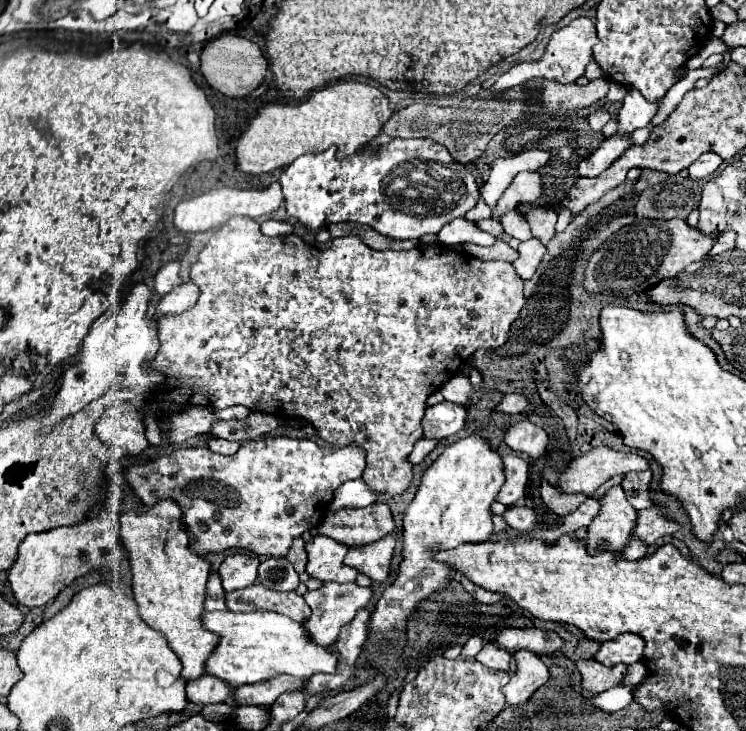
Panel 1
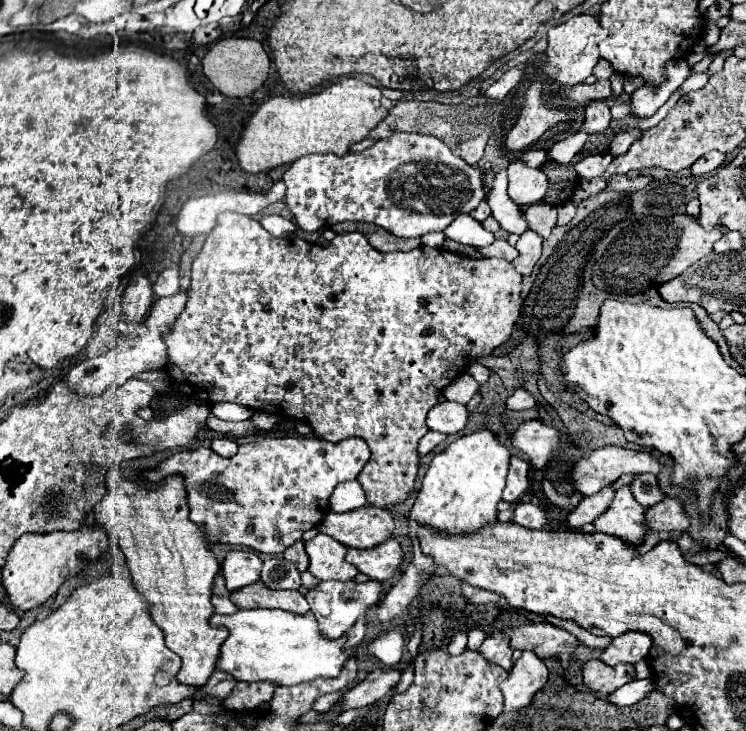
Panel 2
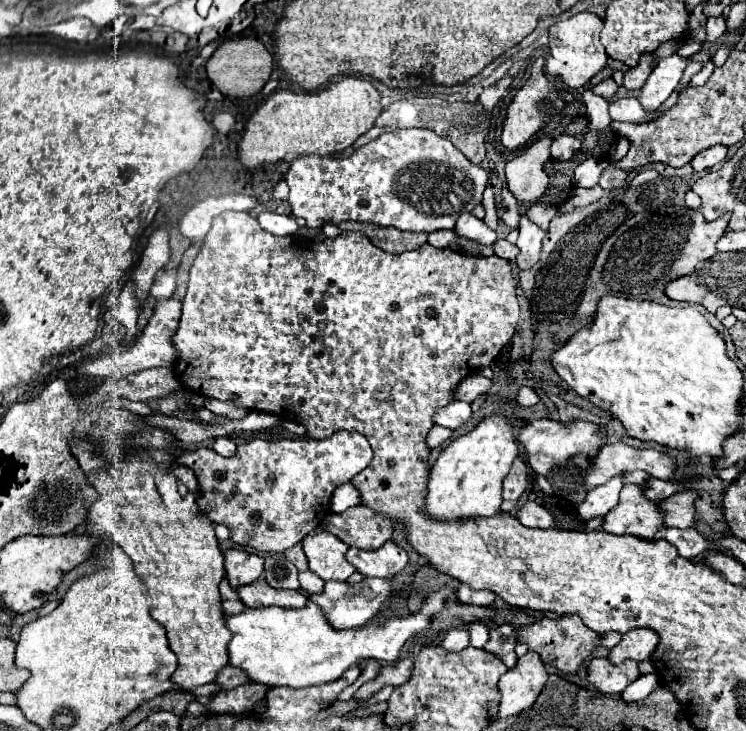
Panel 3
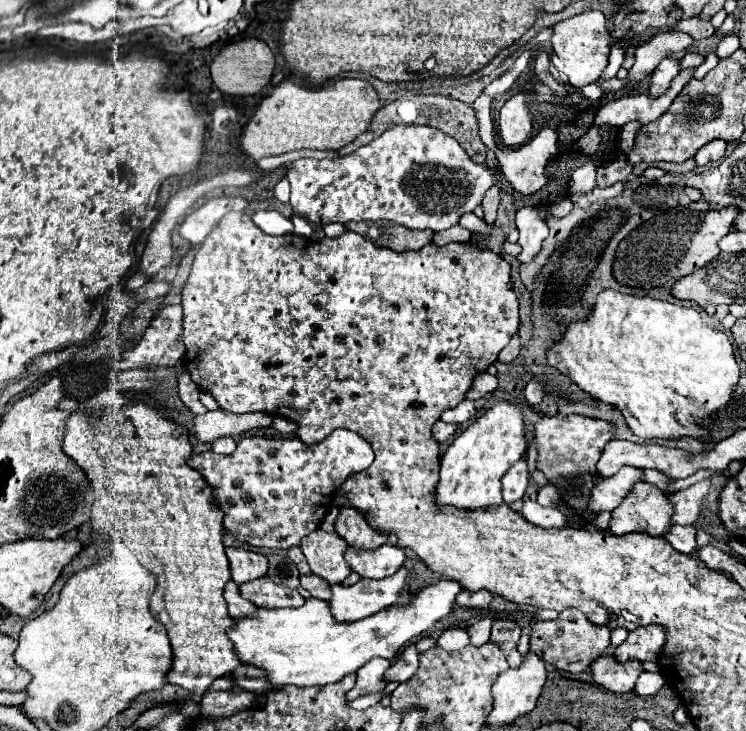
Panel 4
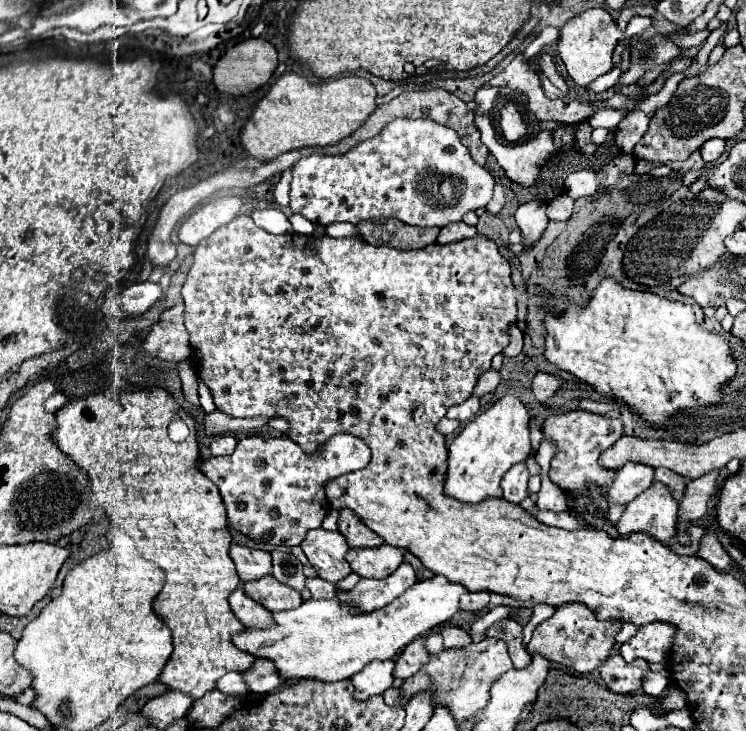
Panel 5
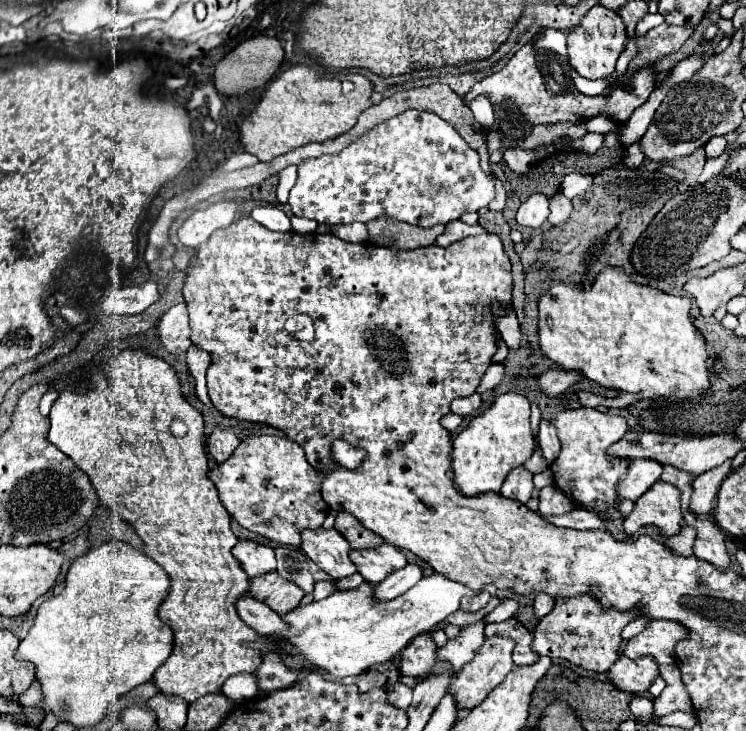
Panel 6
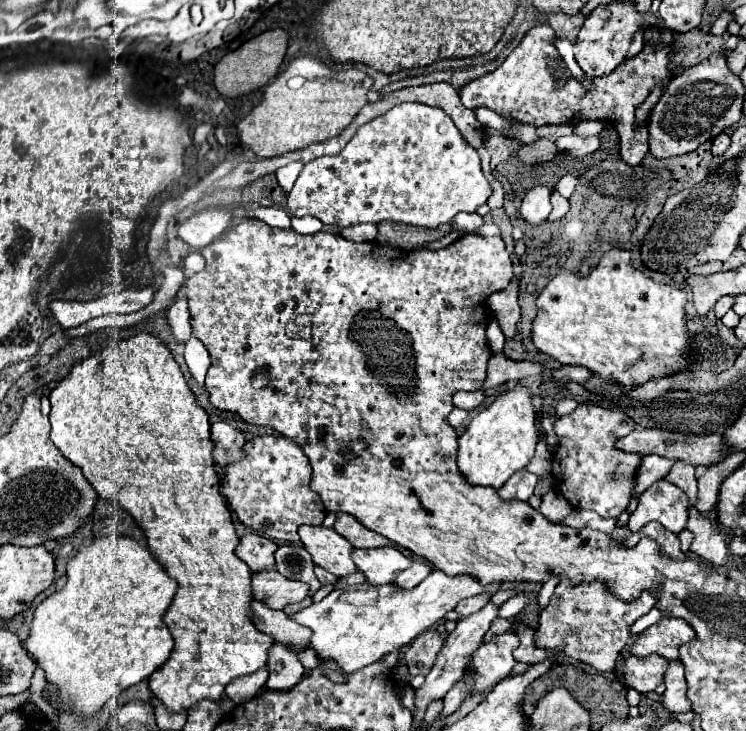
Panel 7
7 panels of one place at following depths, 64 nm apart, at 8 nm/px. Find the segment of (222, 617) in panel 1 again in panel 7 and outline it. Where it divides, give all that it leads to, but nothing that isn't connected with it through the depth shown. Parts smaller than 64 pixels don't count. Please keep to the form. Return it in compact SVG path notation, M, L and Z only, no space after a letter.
M434 570L428 578L424 578L416 588L412 590L394 590L394 586L372 586L368 582L358 584L358 586L348 586L352 590L332 590L322 602L314 602L308 608L292 614L292 620L310 628L312 636L308 640L308 648L312 648L316 652L316 656L320 660L334 660L338 664L338 668L344 674L352 674L364 666L370 666L374 662L380 662L386 654L400 650L402 646L410 644L418 634L422 634L424 630L428 630L430 626L434 626L434 622L440 622L450 610L456 608L456 604L464 598L476 596L482 590L488 592L496 592L496 588L500 588L500 584L488 584L488 586L480 586L472 576L444 576L442 572Z

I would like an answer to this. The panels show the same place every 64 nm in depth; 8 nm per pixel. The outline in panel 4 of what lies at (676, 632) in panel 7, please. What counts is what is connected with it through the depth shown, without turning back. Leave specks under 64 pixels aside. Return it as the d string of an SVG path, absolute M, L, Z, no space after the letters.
M650 624L644 628L636 628L628 634L628 638L614 650L614 658L618 662L626 662L626 660L652 660L656 662L656 658L660 656L664 644L664 628Z

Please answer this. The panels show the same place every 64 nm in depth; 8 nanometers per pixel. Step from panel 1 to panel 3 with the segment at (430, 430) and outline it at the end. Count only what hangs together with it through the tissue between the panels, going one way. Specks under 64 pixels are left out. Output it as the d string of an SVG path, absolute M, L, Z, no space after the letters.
M452 400L450 404L438 408L432 416L432 422L436 426L444 426L444 428L450 428L450 430L456 430L460 428L462 424L468 422L472 410L470 410L470 404L468 402L458 402L458 400Z

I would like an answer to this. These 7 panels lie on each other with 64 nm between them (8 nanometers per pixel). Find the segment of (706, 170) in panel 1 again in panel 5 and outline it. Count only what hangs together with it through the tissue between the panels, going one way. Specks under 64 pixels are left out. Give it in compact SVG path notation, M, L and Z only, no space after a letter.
M720 138L708 140L708 142L700 148L702 160L704 160L704 162L716 162L716 160L724 154L724 146L726 146L726 140L720 140Z

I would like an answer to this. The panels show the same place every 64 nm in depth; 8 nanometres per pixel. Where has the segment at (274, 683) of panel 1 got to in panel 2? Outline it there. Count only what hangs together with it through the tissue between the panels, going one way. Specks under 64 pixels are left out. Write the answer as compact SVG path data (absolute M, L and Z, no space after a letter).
M238 682L232 690L232 694L222 702L226 710L234 712L248 712L258 708L260 704L266 704L272 700L278 684L274 682Z

